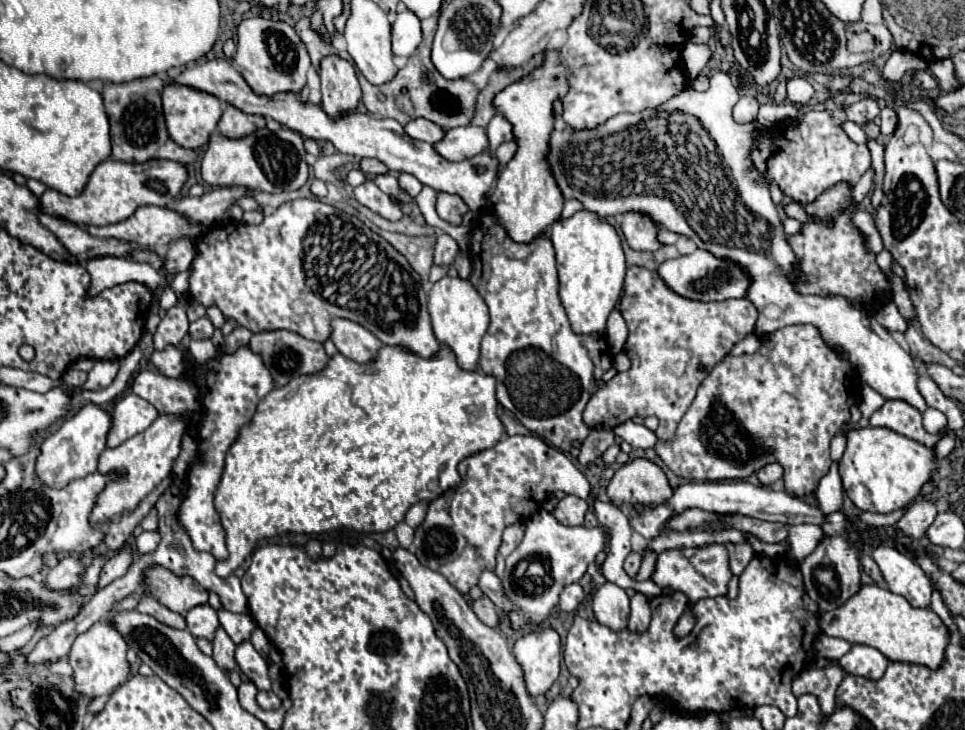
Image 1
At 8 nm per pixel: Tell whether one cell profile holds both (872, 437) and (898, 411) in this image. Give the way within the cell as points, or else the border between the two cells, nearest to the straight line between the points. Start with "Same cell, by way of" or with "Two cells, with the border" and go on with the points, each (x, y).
Two cells, with the border (870, 425), (890, 428), (897, 432), (897, 434), (902, 434), (933, 450)

